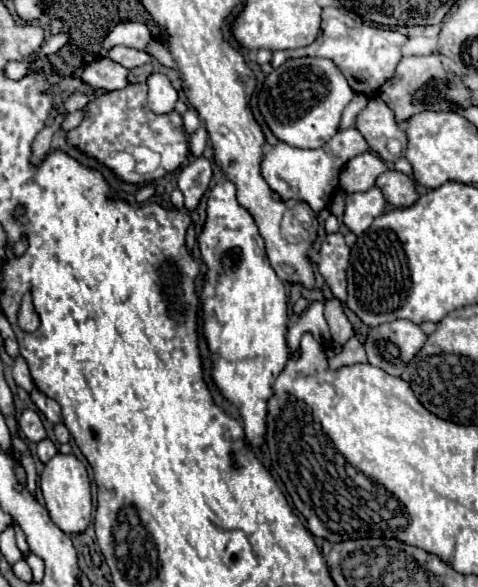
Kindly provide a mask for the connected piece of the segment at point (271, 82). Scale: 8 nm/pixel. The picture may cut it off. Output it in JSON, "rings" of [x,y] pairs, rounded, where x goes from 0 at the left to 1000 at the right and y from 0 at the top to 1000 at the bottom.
{"rings":[[[619,99],[594,106],[556,129],[540,164],[544,191],[586,242],[619,252],[669,252],[707,225],[715,187],[741,167],[741,153],[711,116],[686,99]]]}

